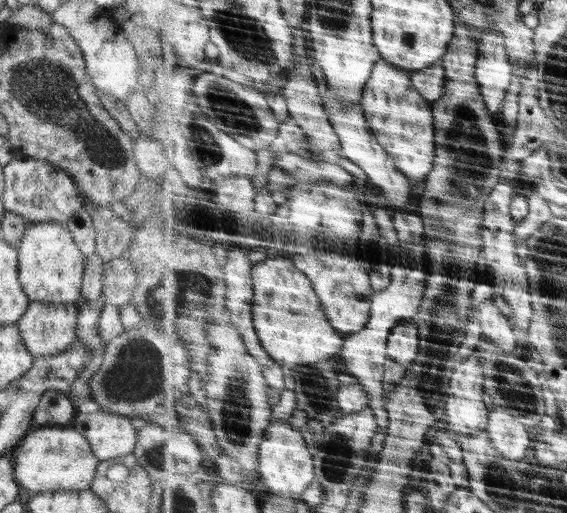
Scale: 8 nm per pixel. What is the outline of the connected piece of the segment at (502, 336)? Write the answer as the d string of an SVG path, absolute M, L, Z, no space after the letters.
M494 301L482 305L480 319L482 319L482 325L484 325L484 333L488 337L492 337L498 347L502 347L508 353L516 353L516 349L520 345L518 337L516 337L516 333L512 329L508 317L496 307Z

